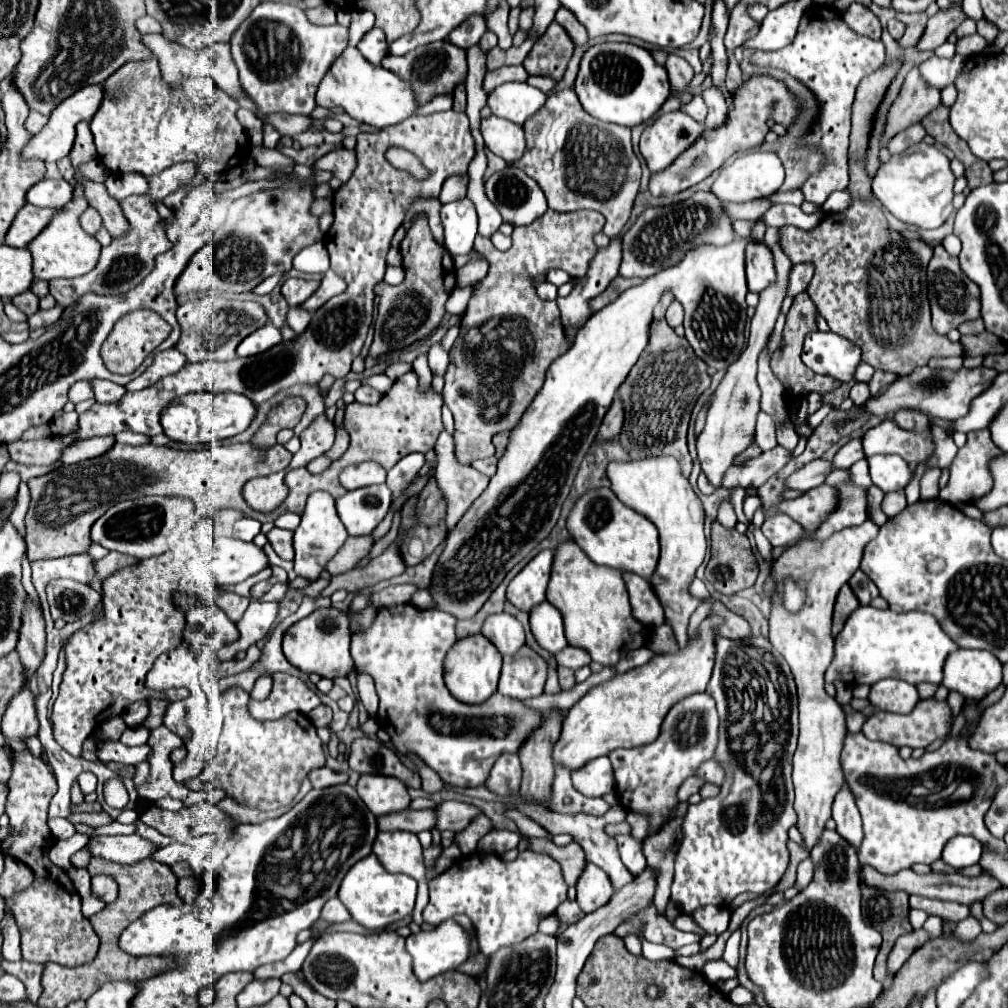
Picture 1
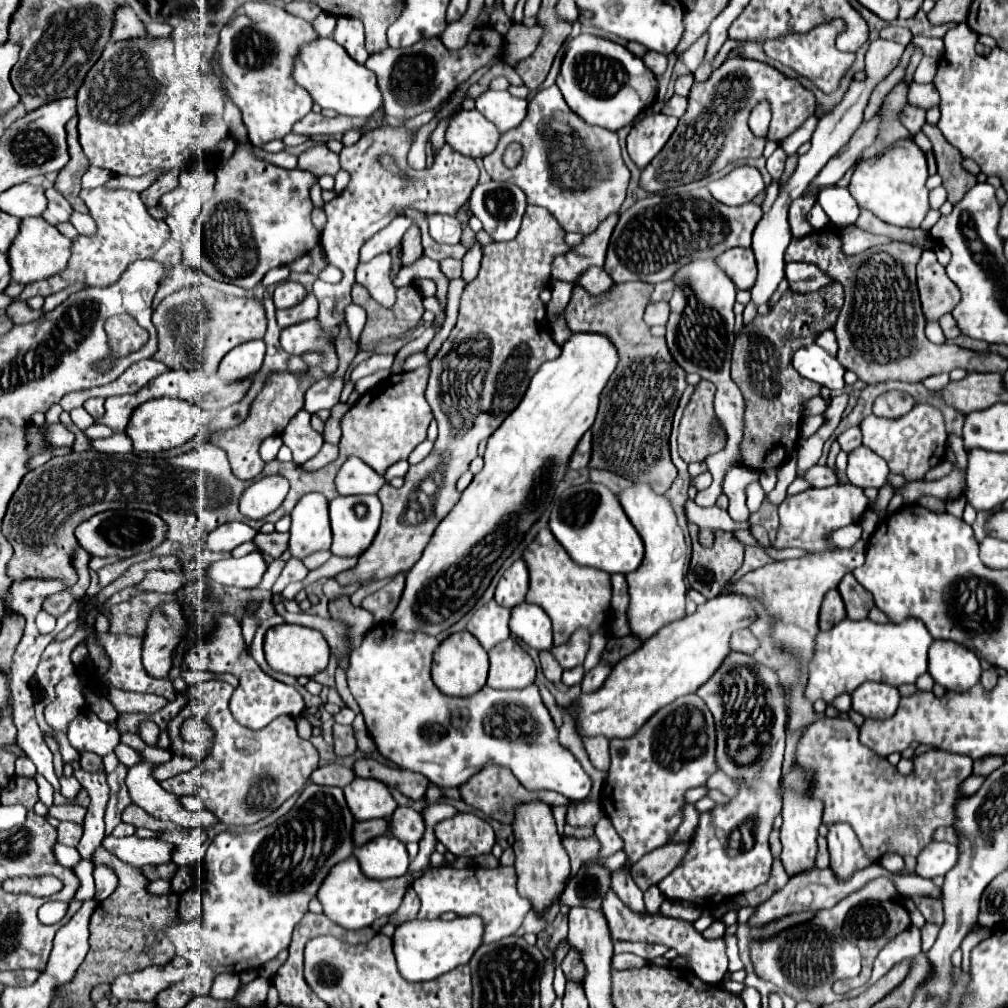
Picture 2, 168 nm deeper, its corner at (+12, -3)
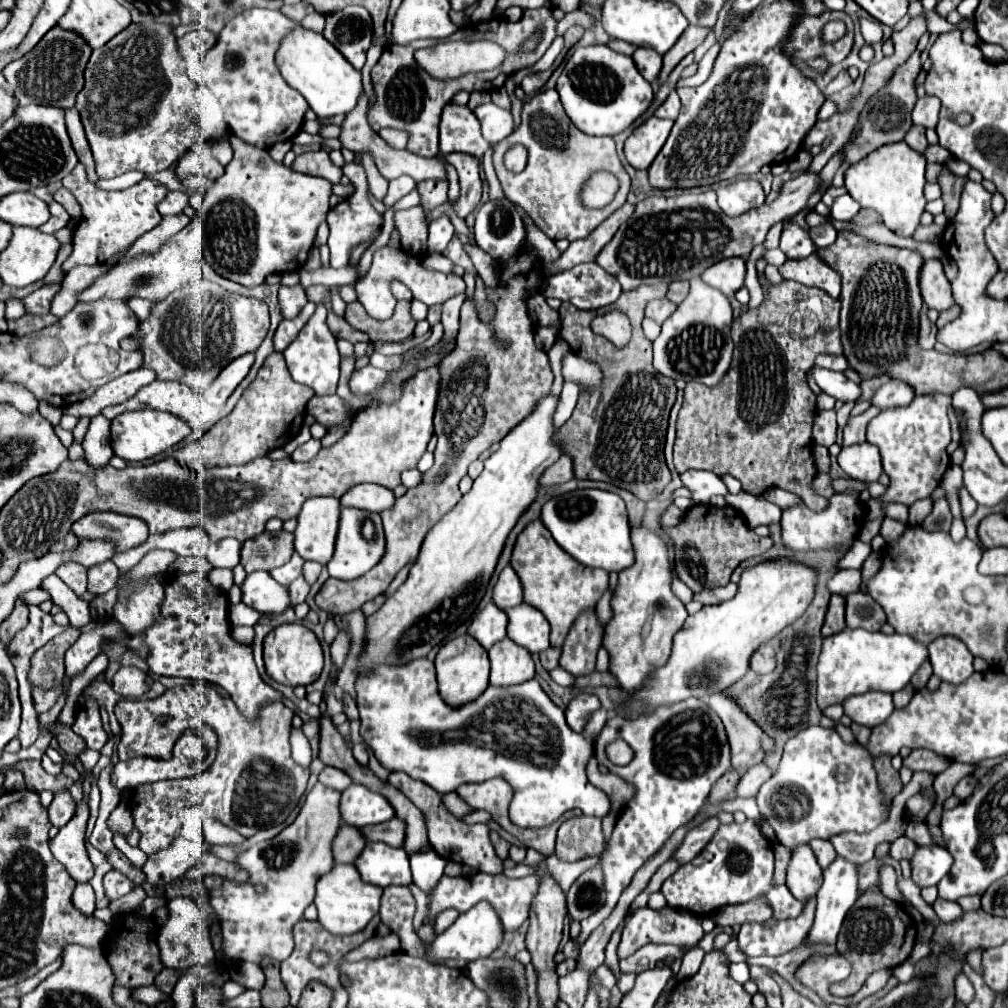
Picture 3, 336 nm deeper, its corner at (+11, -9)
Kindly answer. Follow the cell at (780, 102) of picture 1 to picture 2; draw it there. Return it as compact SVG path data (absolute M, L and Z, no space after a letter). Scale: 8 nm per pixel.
M731 58L723 62L707 82L693 84L687 112L679 118L679 126L671 136L671 142L667 142L667 146L641 172L639 186L647 192L659 192L701 180L713 172L719 172L733 160L759 158L763 154L765 140L753 136L747 126L747 118L753 106L761 100L771 102L773 120L767 138L775 142L793 134L809 116L815 114L813 94L797 80L783 76L767 64Z

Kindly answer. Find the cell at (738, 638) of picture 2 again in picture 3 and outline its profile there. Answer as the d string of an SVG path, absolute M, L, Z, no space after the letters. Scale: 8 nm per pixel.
M764 644L764 648L760 648L752 660L750 660L750 668L758 674L770 674L776 668L776 652L770 644Z

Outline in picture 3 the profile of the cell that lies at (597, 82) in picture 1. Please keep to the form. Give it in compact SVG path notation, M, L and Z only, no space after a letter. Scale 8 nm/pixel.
M604 44L574 48L558 78L556 90L568 118L578 130L590 136L616 136L644 114L652 102L652 86L640 76L634 60Z

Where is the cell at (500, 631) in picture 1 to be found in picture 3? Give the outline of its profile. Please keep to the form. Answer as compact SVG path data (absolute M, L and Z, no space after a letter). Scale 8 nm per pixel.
M490 602L472 618L468 634L474 636L484 648L490 648L494 642L506 638L506 624L508 616L500 608L496 608L496 604Z

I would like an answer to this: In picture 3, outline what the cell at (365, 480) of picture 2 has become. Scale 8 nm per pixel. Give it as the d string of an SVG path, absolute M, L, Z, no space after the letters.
M358 484L354 488L348 490L348 494L344 494L340 498L342 506L346 508L358 508L358 510L366 510L366 512L382 512L394 506L396 498L392 494L392 490L378 486L378 484Z

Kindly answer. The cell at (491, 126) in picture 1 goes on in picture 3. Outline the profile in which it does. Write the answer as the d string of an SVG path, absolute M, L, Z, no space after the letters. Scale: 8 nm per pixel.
M448 102L440 116L440 152L464 152L482 158L488 142L480 136L480 122L468 106Z

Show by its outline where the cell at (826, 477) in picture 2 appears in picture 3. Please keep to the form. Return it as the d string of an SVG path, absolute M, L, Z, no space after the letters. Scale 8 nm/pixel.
M838 478L832 482L836 492L864 492L868 488L868 484L854 480L854 478Z

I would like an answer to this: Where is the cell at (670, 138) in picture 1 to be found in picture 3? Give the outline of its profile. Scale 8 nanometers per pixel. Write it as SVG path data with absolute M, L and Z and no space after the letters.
M650 116L644 124L640 124L624 144L624 156L628 164L634 168L648 168L664 146L672 124L672 120L660 120L656 116Z

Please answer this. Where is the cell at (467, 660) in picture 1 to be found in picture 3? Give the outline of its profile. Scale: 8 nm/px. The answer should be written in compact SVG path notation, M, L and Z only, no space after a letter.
M464 634L458 638L452 638L446 642L438 654L436 654L436 676L438 676L438 688L444 700L452 706L460 706L484 692L488 686L488 652L482 648L476 638Z

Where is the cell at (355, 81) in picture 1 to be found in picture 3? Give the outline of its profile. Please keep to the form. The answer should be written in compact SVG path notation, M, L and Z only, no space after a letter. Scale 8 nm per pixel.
M300 24L292 28L276 50L276 66L282 78L308 100L318 118L332 118L350 112L362 94L362 76L352 64L320 34Z

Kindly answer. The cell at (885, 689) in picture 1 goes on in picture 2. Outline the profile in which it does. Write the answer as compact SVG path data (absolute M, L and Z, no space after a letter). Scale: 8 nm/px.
M865 682L853 694L853 710L865 718L891 718L899 706L901 694L895 686L883 682Z

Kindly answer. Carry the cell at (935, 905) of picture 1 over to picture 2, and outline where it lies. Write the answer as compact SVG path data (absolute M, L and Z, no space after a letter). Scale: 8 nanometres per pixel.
M927 923L920 930L922 951L927 953L931 950L931 946L935 943L940 928L937 924Z

